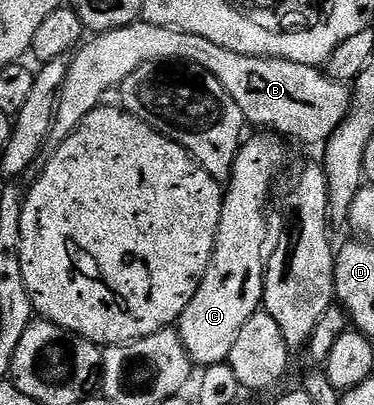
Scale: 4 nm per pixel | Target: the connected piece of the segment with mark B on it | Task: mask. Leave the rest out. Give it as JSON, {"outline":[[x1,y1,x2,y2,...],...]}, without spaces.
{"outline":[[145,21,129,23,90,38,73,52,62,87,63,100,82,101,81,112,85,115,92,113,113,87,114,90,121,88,123,81,132,77,140,65,171,61,195,63,212,73,212,77,224,85,232,101,240,105,247,124,255,123,258,129,273,129,287,140,325,144,350,111,352,95,347,84,331,79,325,70,318,67,287,59,241,55,208,41,208,37,196,37,196,33,184,33,174,27,152,25]]}

